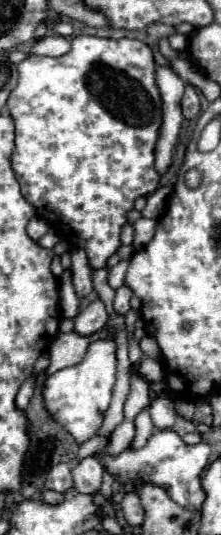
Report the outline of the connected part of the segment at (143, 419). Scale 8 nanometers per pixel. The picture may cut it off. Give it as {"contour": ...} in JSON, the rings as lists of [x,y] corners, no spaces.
{"contour":[[[141,409],[141,413],[135,417],[135,429],[137,429],[137,435],[135,435],[135,443],[133,447],[143,447],[147,437],[155,431],[155,425],[151,421],[151,415],[149,415],[149,409]]]}

